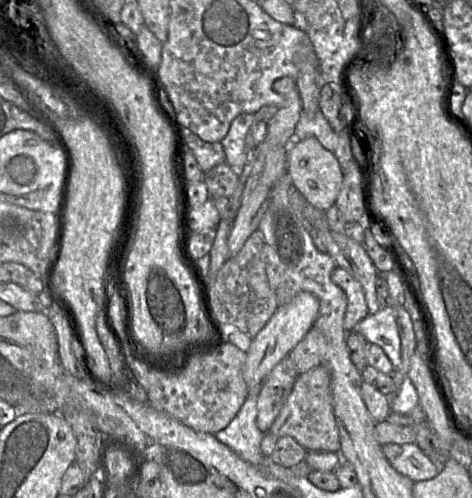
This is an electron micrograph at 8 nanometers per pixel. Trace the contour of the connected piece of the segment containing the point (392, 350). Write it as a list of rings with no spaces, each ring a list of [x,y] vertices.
[[[382,305],[378,312],[369,313],[354,328],[368,343],[382,348],[392,362],[394,369],[400,366],[401,340],[396,322],[396,308]]]

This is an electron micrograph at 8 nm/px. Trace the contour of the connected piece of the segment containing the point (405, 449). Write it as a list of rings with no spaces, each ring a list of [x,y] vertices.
[[[405,443],[401,447],[401,454],[389,461],[397,472],[413,482],[427,481],[440,473],[441,469],[431,462],[417,444]]]

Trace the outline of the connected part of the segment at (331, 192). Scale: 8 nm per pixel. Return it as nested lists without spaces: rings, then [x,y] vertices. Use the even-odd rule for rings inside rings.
[[[315,137],[293,141],[287,151],[286,172],[295,189],[315,208],[326,211],[335,205],[343,174],[333,152],[325,149]]]

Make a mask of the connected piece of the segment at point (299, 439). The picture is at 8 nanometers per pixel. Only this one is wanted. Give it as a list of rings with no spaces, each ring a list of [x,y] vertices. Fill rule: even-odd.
[[[326,365],[316,366],[297,377],[292,391],[268,432],[278,438],[291,437],[307,451],[340,452],[339,430],[331,392],[331,373]]]

